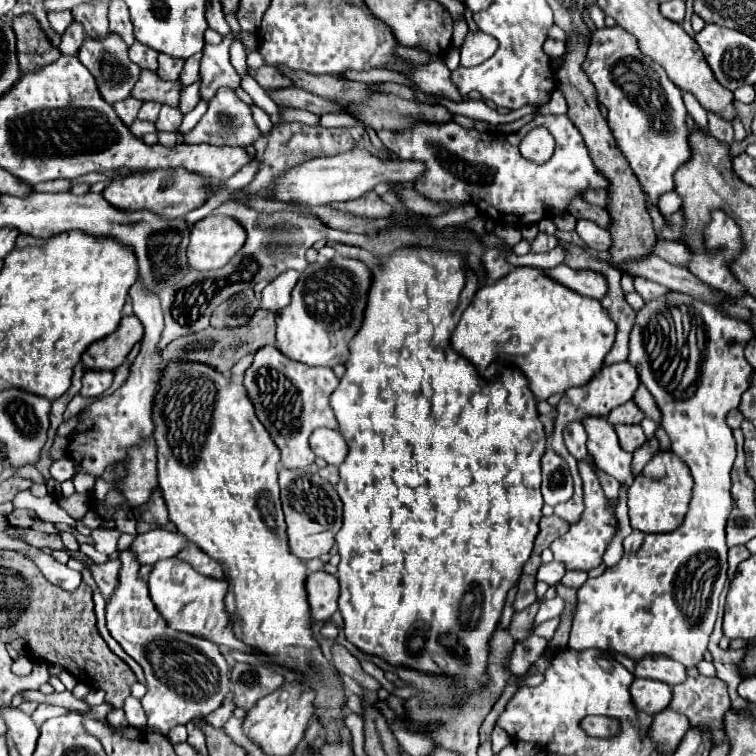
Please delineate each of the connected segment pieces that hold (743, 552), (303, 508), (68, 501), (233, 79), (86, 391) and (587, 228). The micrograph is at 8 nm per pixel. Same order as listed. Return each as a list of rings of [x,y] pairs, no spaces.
[[[745,545],[731,547],[731,549],[729,549],[729,579],[733,579],[737,565],[739,565],[741,561],[745,561],[749,555],[751,555],[751,553],[747,551],[747,547],[745,547]]]
[[[281,469],[279,487],[281,487],[281,503],[287,521],[291,553],[303,561],[329,553],[335,543],[337,531],[341,529],[341,519],[343,519],[341,517],[343,503],[337,495],[337,489],[329,481],[321,479],[319,473],[309,473],[299,469]]]
[[[75,493],[71,497],[61,497],[59,499],[59,505],[73,517],[73,519],[81,519],[87,511],[89,511],[89,495],[81,495],[81,493]]]
[[[233,35],[225,37],[219,45],[203,47],[203,59],[201,59],[201,99],[211,101],[215,93],[221,87],[239,89],[241,77],[235,71],[235,67],[229,61],[229,45],[233,43]]]
[[[87,371],[83,377],[83,397],[99,397],[103,395],[113,383],[113,373],[111,371]]]
[[[579,219],[575,231],[579,233],[579,237],[585,241],[587,247],[595,249],[595,251],[607,251],[611,247],[611,237],[607,235],[607,229],[599,227],[593,221],[587,219]]]

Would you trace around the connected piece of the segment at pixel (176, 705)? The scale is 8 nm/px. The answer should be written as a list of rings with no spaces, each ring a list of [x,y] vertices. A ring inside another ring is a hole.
[[[127,549],[119,553],[119,561],[119,583],[105,607],[107,629],[125,653],[131,655],[145,671],[147,693],[141,699],[141,705],[147,715],[147,729],[167,735],[175,725],[187,725],[221,707],[223,699],[231,691],[229,665],[217,643],[175,631],[163,621],[149,597],[147,581],[139,575],[139,565],[135,565],[135,557],[131,557]],[[157,669],[169,671],[169,679],[153,675],[159,673]]]

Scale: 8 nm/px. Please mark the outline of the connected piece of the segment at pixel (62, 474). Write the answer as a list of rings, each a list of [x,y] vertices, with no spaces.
[[[65,455],[63,459],[59,459],[51,465],[51,477],[59,483],[71,479],[73,475],[75,475],[75,465],[73,465],[73,459],[69,455]]]

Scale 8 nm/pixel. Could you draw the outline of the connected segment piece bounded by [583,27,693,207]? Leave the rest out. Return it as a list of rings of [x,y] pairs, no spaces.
[[[607,27],[593,33],[583,71],[597,89],[597,101],[609,111],[607,123],[619,151],[639,179],[647,201],[657,207],[659,197],[675,189],[675,171],[693,155],[689,145],[687,109],[679,87],[675,87],[659,63],[639,51],[637,39],[623,27]]]

